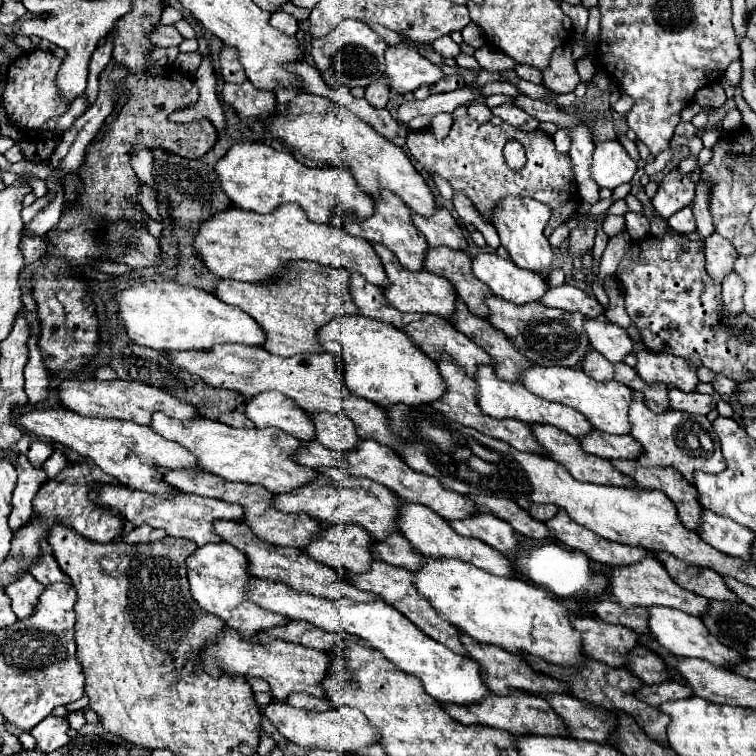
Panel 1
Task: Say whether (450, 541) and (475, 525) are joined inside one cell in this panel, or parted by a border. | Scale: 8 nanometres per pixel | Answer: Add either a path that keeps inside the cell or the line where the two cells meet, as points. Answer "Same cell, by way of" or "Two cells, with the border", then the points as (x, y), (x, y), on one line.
Two cells, with the border (449, 521), (450, 526), (460, 536), (481, 540), (484, 544), (510, 557)

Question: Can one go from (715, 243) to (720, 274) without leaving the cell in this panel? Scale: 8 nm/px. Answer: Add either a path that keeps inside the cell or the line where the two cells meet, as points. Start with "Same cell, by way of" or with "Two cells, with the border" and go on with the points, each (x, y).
Same cell, by way of (720, 260)

